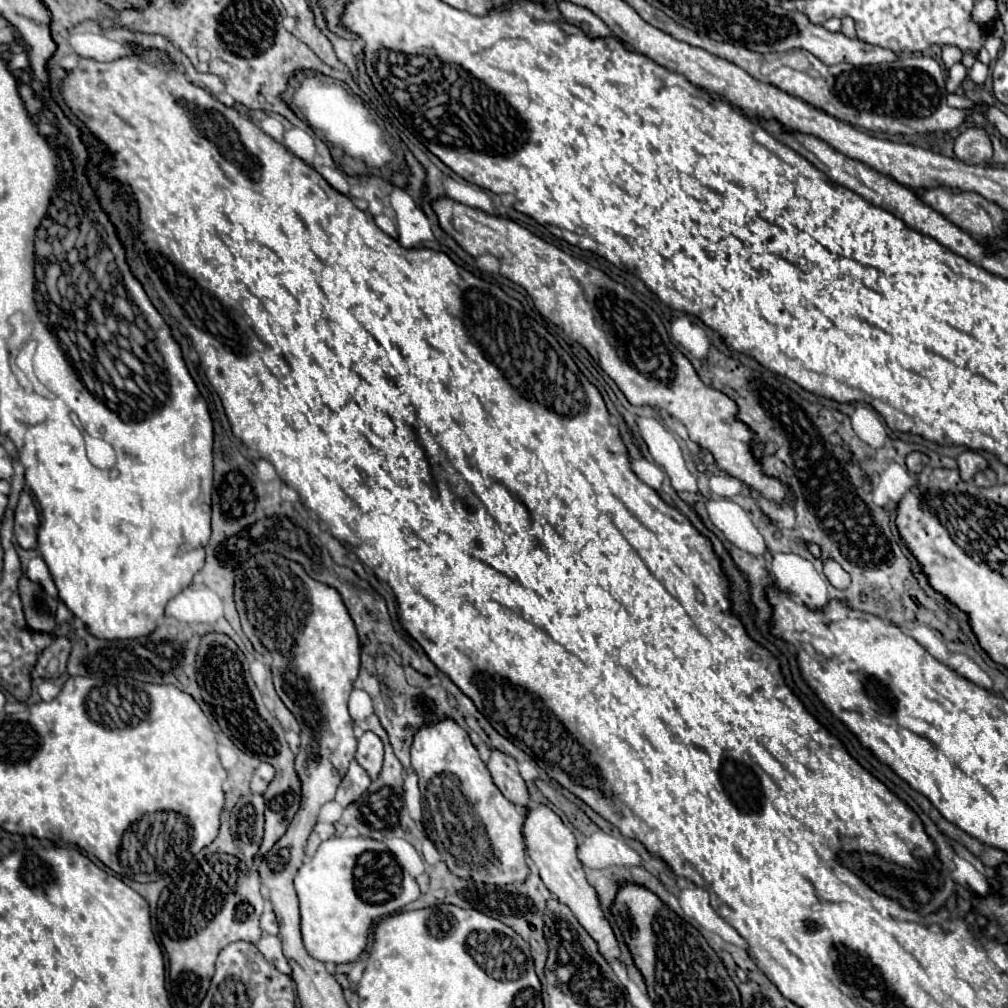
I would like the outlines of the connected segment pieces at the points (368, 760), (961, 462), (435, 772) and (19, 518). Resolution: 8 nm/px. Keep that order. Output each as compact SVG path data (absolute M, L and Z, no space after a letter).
M363 732L363 736L359 738L355 758L369 772L371 780L375 780L377 772L381 772L381 764L383 764L383 742L381 742L381 738L375 736L373 732Z
M965 450L965 452L957 458L957 466L959 466L961 478L967 482L967 480L971 480L979 470L987 468L987 462L985 462L985 458L983 458L981 454L977 454L977 452L973 452L973 450Z
M447 716L435 724L421 726L413 734L411 764L419 776L427 834L437 844L437 848L441 848L441 854L449 870L461 878L481 880L485 884L513 884L513 882L525 880L529 866L525 862L525 842L521 836L523 814L493 784L489 770L479 758L467 732L459 728L457 722Z
M25 486L15 508L15 528L13 528L21 548L29 550L37 546L37 528L39 528L39 514L33 504L29 488Z

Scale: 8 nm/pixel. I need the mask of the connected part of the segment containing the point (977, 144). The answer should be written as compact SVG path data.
M967 128L955 138L953 144L955 156L965 164L981 164L993 156L991 140L981 128Z

